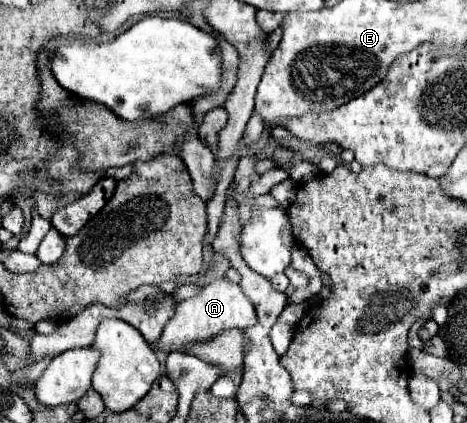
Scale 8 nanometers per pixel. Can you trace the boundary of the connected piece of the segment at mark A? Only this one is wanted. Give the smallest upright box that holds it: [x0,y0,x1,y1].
[159,278,257,348]

